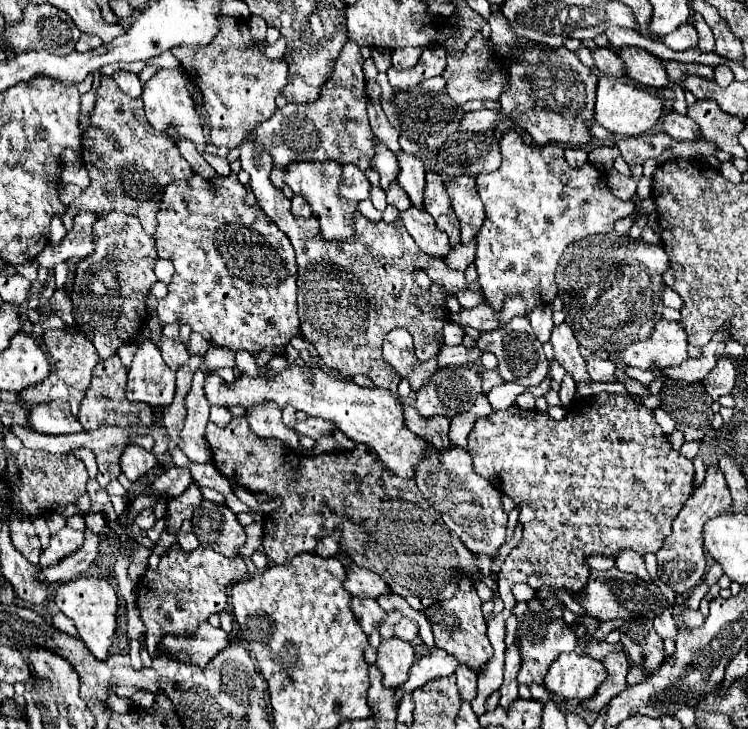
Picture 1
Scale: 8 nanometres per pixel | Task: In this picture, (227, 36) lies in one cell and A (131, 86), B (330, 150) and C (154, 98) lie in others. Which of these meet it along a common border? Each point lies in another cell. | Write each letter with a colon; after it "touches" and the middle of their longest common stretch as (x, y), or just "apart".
A: apart
B: touches (260, 122)
C: touches (185, 73)

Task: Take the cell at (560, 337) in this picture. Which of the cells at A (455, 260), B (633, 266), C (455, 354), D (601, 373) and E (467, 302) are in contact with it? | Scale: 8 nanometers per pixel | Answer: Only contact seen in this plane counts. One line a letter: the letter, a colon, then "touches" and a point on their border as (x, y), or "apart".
A: apart
B: touches (572, 332)
C: apart
D: touches (586, 370)
E: apart

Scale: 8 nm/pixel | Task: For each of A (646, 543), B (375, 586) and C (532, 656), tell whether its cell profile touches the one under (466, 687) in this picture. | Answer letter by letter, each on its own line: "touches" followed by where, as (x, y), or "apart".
A: touches (477, 687)
B: apart
C: apart

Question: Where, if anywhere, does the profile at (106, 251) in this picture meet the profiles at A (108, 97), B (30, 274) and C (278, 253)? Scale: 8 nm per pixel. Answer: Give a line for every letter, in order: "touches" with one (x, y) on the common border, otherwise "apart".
A: touches (131, 215)
B: apart
C: touches (155, 247)

